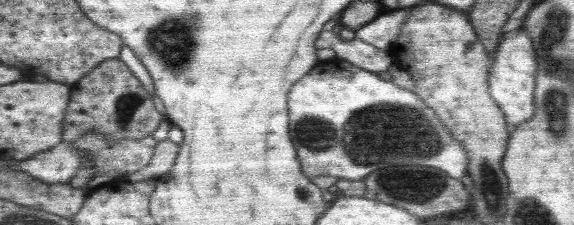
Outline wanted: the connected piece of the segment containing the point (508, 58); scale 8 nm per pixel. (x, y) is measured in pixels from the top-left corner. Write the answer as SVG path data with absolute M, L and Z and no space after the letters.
M523 28L514 33L514 36L503 37L496 48L494 58L491 59L489 72L489 94L504 113L508 127L516 128L524 121L528 121L536 106L534 106L535 77L537 74L536 52L533 42Z

